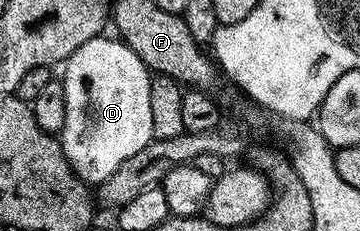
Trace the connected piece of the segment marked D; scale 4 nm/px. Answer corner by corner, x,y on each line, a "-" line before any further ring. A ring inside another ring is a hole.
99,36
82,46
67,60
63,78
67,98
67,121
60,136
69,163
88,185
100,185
126,161
142,152
154,140
152,129
152,73
121,40

